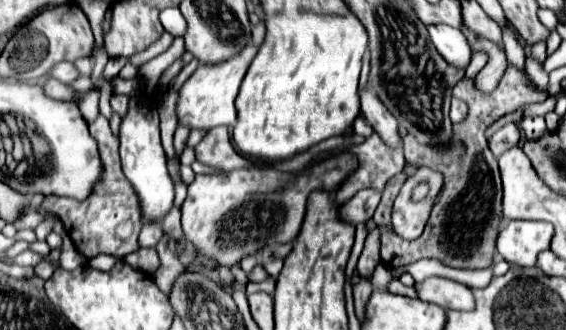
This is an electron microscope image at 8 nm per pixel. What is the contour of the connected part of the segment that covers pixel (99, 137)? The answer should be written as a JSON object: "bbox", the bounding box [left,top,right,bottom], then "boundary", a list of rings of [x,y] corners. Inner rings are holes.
{"bbox":[43,115,143,259],"boundary":[[[99,115],[97,121],[89,123],[89,131],[99,145],[99,155],[101,155],[103,169],[105,169],[103,177],[99,181],[99,187],[95,187],[95,193],[87,201],[75,201],[69,197],[45,197],[43,209],[55,213],[61,219],[65,231],[73,239],[75,247],[87,259],[91,259],[99,253],[107,253],[113,257],[125,257],[125,255],[139,249],[137,237],[139,237],[139,231],[143,227],[139,197],[121,169],[119,139],[111,133],[109,121],[103,115]],[[133,221],[135,221],[135,225],[133,225]]]}

